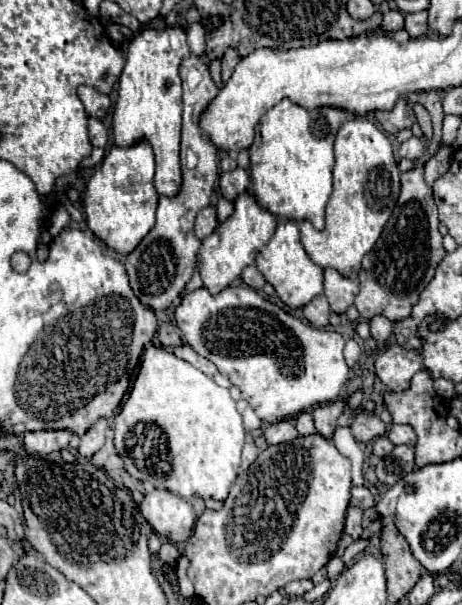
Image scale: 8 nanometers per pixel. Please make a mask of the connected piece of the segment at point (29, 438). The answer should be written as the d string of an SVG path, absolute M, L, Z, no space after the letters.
M36 431L36 433L26 433L22 437L24 451L30 455L40 455L46 457L54 451L64 451L70 441L68 431Z

